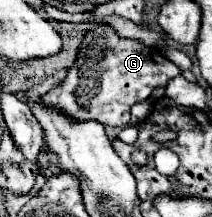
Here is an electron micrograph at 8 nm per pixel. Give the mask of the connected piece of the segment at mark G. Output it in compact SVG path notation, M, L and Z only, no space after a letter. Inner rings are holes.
M106 24L104 36L94 30L84 34L76 62L68 68L66 76L44 94L44 100L48 106L58 106L76 120L94 118L108 126L124 126L130 122L130 108L134 104L148 100L156 88L166 86L166 82L178 74L180 68L168 58L158 56L154 48L140 40L122 38ZM156 58L162 58L162 62Z

